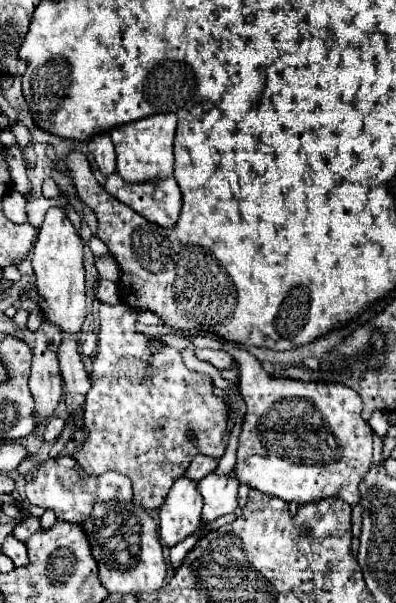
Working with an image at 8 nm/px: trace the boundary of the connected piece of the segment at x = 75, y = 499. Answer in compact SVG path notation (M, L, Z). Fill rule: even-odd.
M57 456L41 462L35 478L27 484L27 500L35 506L51 508L55 510L59 520L67 522L77 522L81 524L89 514L93 512L93 506L97 502L107 502L107 500L125 500L129 502L131 496L131 482L129 478L117 474L117 472L107 472L101 476L89 476L81 466L77 466L77 460L71 456Z

